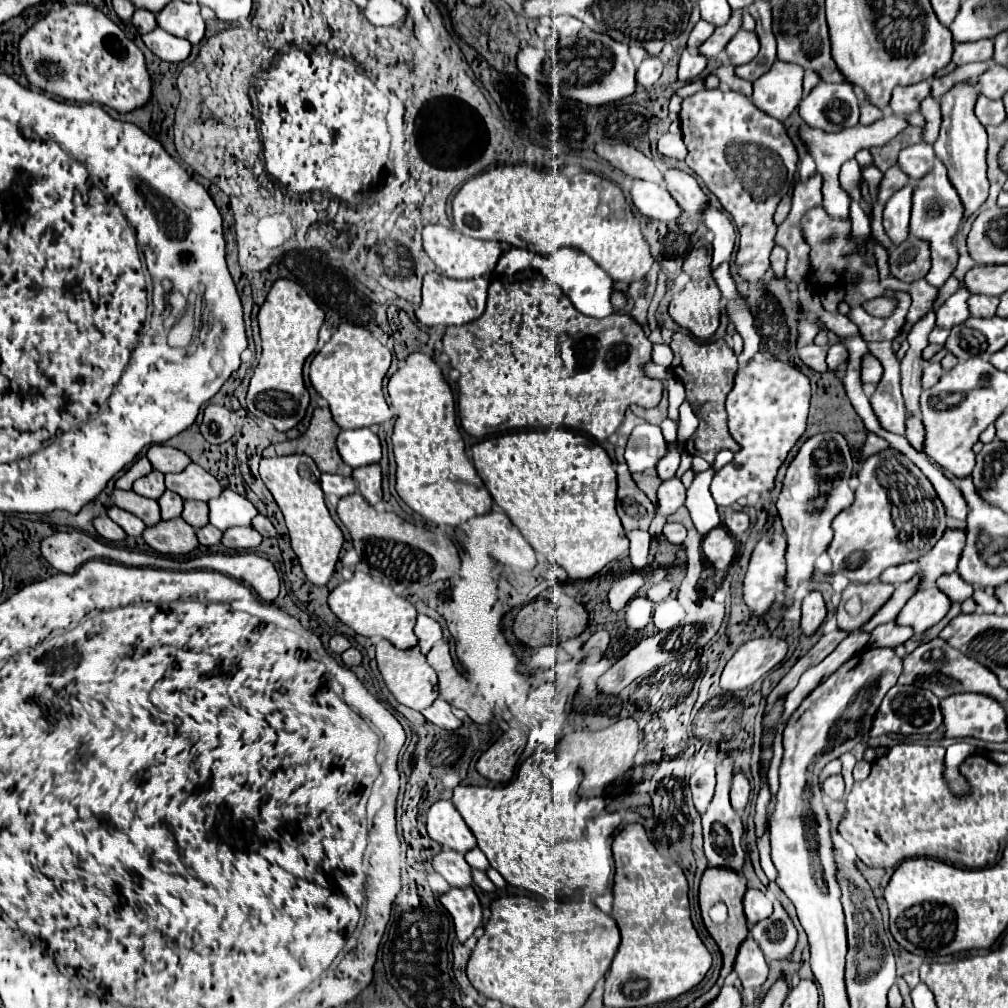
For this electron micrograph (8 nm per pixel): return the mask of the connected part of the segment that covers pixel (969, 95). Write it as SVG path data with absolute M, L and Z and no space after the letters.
M964 82L954 86L950 92L942 96L942 128L940 136L934 142L934 152L948 168L948 178L956 188L962 206L964 206L964 220L972 216L988 198L988 178L986 178L986 130L974 116L974 102L976 102L976 84Z

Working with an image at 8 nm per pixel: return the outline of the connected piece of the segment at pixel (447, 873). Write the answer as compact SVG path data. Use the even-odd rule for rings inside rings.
M444 848L440 854L432 858L432 866L450 886L456 888L472 886L472 868L466 864L464 854Z

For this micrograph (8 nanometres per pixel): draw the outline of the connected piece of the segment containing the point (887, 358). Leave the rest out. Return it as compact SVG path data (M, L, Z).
M872 342L868 348L884 366L882 382L878 382L876 392L870 398L872 410L878 416L882 428L894 434L905 435L907 410L900 392L900 362L892 352L890 342Z

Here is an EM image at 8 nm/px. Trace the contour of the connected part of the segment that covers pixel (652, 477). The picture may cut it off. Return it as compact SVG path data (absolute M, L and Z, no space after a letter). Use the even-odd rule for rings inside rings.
M644 470L642 474L632 474L632 478L634 478L634 482L638 482L638 488L642 488L644 494L646 494L646 496L652 500L654 506L656 506L656 490L658 490L658 486L660 486L660 482L662 482L662 480L656 478L656 472L654 472L654 470Z

